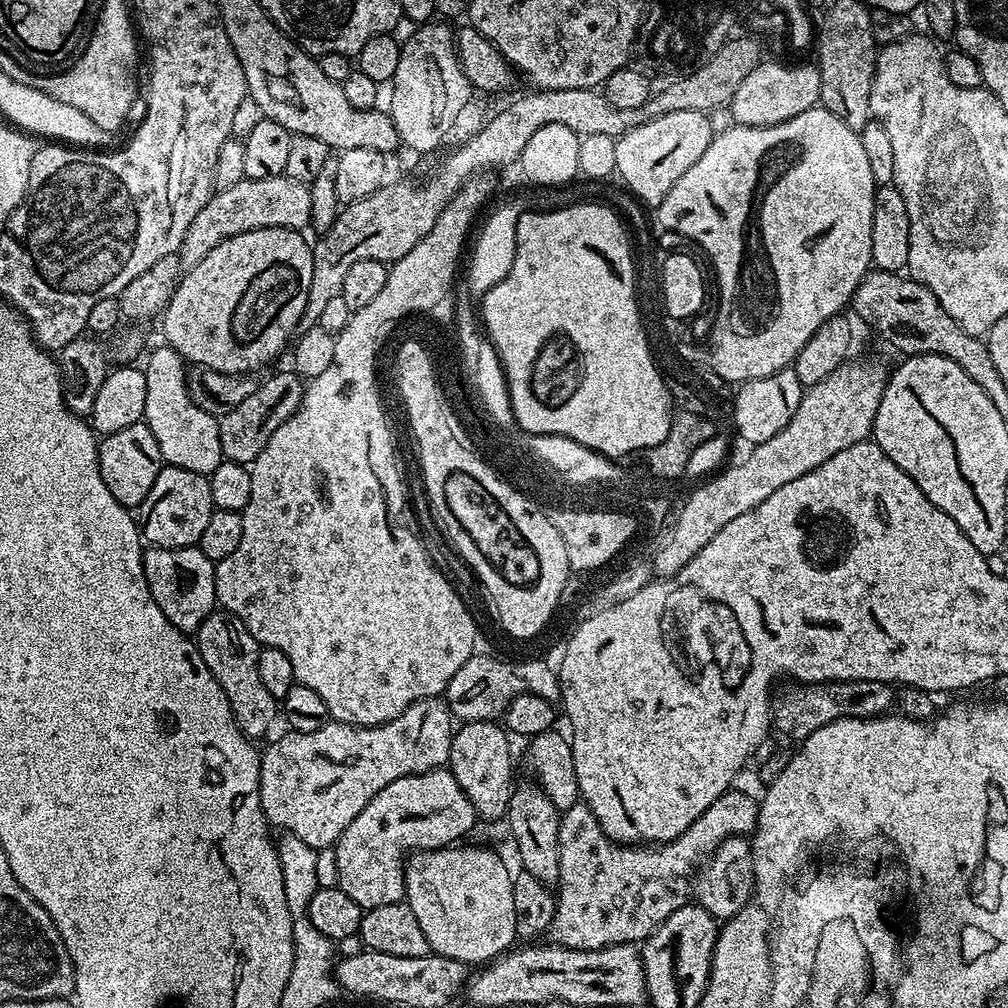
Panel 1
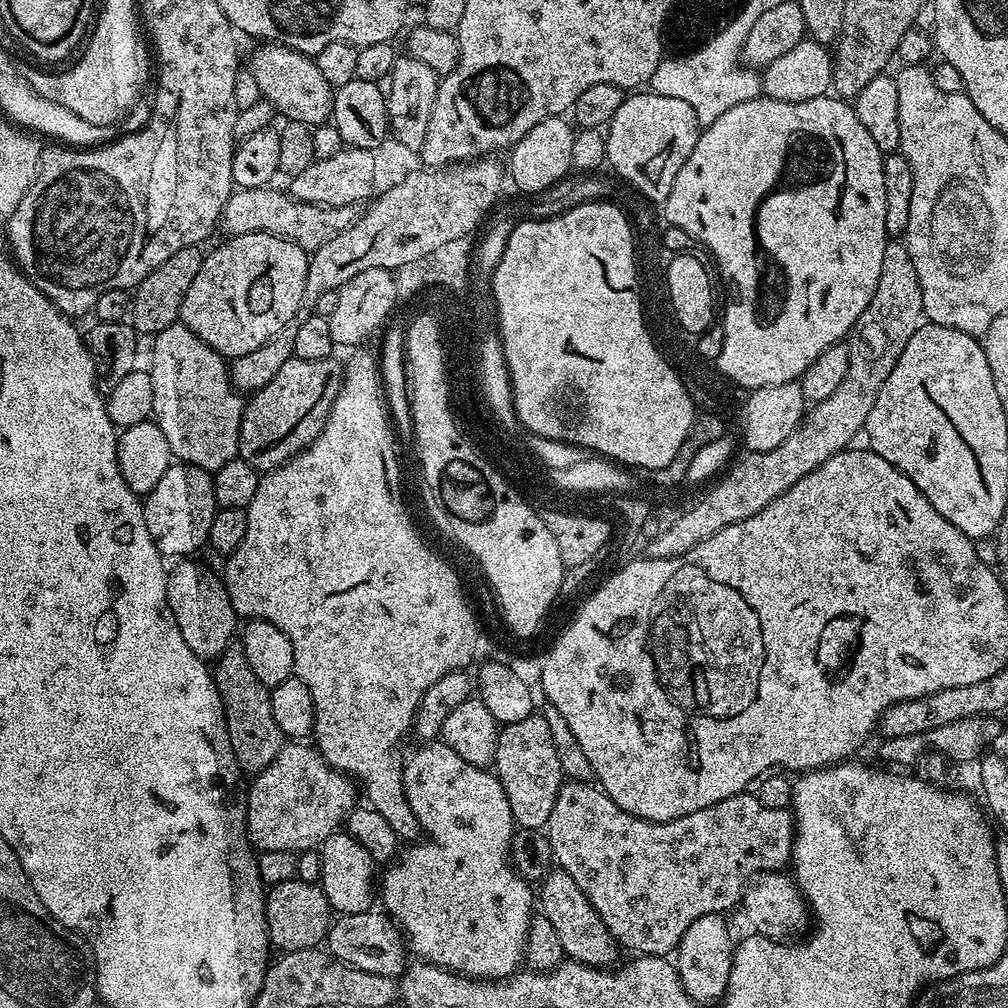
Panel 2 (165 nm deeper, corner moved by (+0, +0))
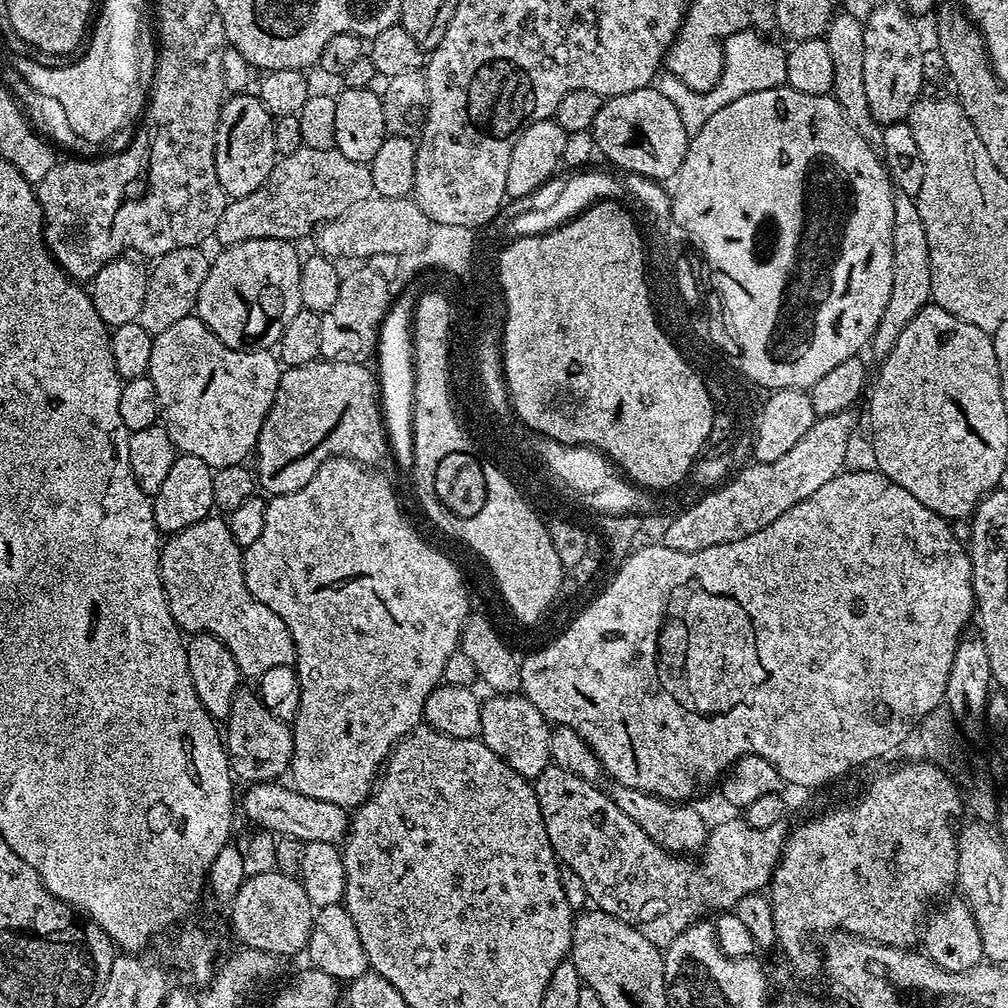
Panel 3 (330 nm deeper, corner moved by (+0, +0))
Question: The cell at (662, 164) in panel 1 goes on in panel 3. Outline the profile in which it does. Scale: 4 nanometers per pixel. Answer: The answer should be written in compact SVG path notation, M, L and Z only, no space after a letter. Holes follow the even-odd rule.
M654 86L607 97L590 131L601 157L604 155L610 163L648 180L671 181L686 158L690 139L686 126L682 126L678 106Z

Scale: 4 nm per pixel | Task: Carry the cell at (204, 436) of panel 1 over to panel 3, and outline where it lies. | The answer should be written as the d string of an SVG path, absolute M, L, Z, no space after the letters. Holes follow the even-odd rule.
M193 314L174 322L174 326L152 337L147 376L158 390L160 420L177 453L202 458L214 470L243 464L253 455L262 422L274 402L282 365L271 351L239 352L226 346Z

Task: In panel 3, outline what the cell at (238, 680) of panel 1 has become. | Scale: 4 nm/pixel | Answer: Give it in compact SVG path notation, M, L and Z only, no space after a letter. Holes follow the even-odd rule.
M248 686L241 687L230 702L230 714L222 728L224 750L228 753L228 767L237 781L248 780L249 785L276 782L289 771L294 754L294 738L289 721L274 718L260 701L259 695Z

